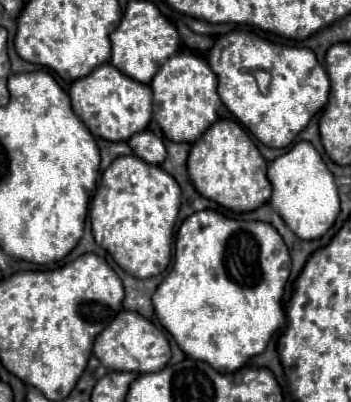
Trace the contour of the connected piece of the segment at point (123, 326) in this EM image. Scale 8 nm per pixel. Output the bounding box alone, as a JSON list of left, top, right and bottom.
[93,310,171,372]

